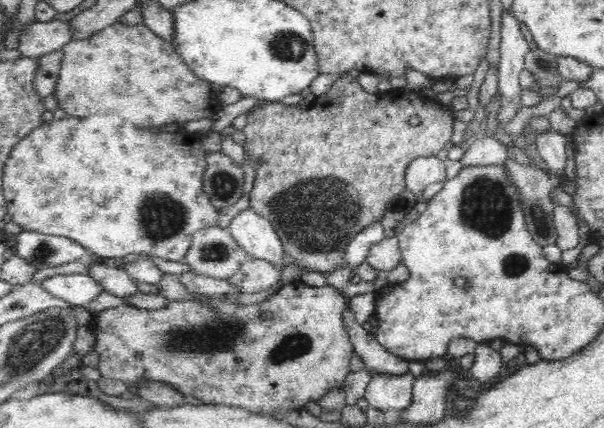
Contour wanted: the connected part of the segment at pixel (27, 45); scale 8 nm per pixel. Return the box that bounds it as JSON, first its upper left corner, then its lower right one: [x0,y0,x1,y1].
[17,21,73,58]

